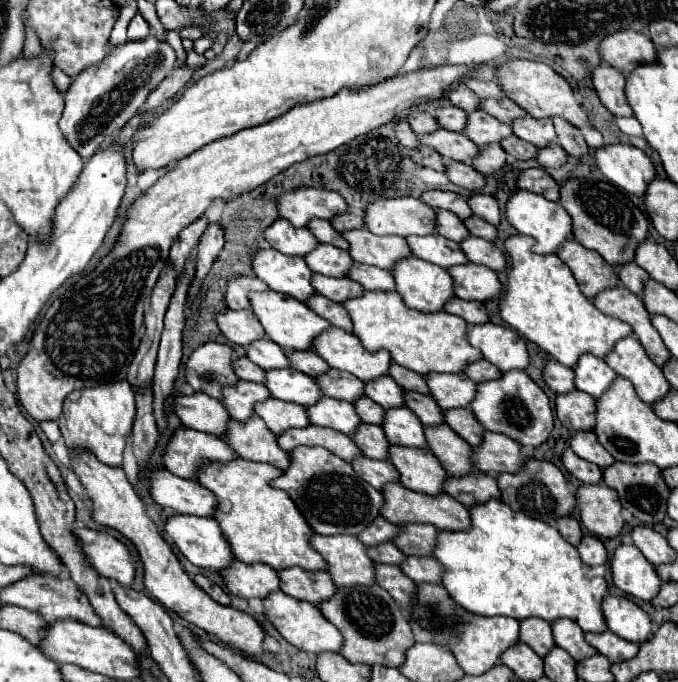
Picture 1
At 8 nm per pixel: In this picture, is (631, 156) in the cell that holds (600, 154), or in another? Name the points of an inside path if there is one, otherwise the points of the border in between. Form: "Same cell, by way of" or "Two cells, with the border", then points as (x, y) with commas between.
Same cell, by way of (616, 165)

